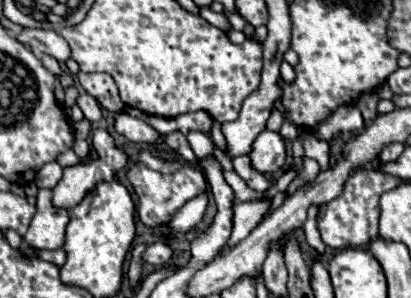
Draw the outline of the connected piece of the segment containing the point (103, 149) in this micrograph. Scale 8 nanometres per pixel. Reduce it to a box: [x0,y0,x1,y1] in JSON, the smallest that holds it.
[54,128,128,208]

